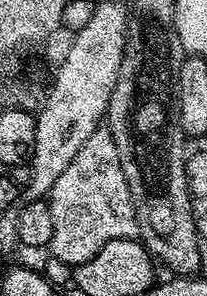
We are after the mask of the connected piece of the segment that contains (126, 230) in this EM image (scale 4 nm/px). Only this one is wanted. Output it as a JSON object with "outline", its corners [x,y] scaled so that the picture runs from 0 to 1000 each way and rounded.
{"outline":[[[478,426],[425,480],[406,480],[386,520],[367,520],[367,534],[329,547],[309,588],[271,601],[232,686],[251,709],[251,804],[232,851],[300,889],[401,892],[522,818],[667,797],[657,709],[527,432]]]}

